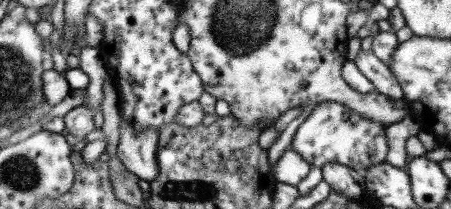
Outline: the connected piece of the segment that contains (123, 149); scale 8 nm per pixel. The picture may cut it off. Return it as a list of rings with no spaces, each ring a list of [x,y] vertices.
[[[121,120],[119,136],[117,157],[125,169],[141,180],[155,180],[159,175],[155,153],[158,150],[160,132],[155,131],[155,128],[147,128],[147,131],[137,135],[131,123]]]

